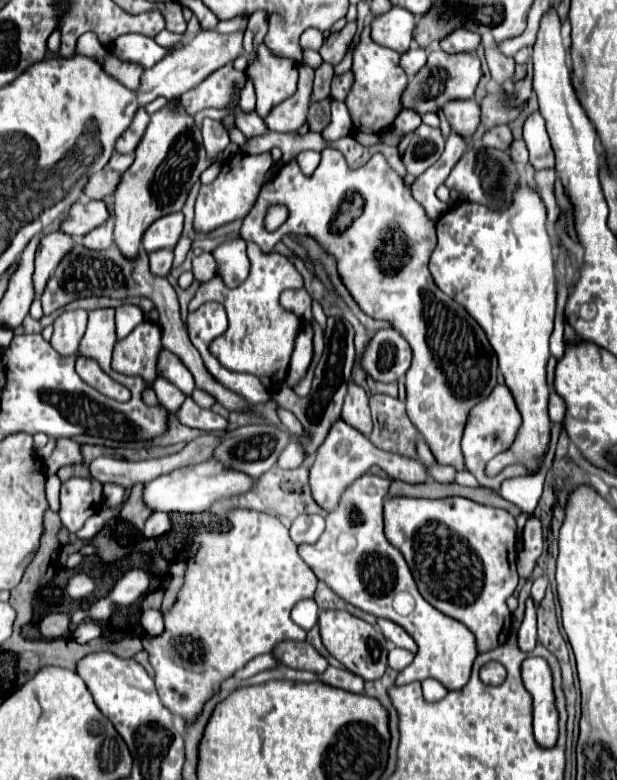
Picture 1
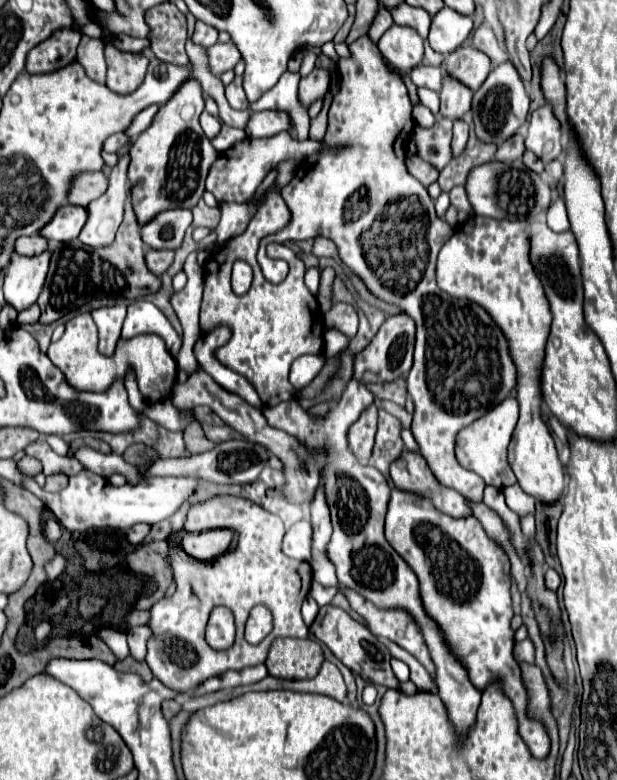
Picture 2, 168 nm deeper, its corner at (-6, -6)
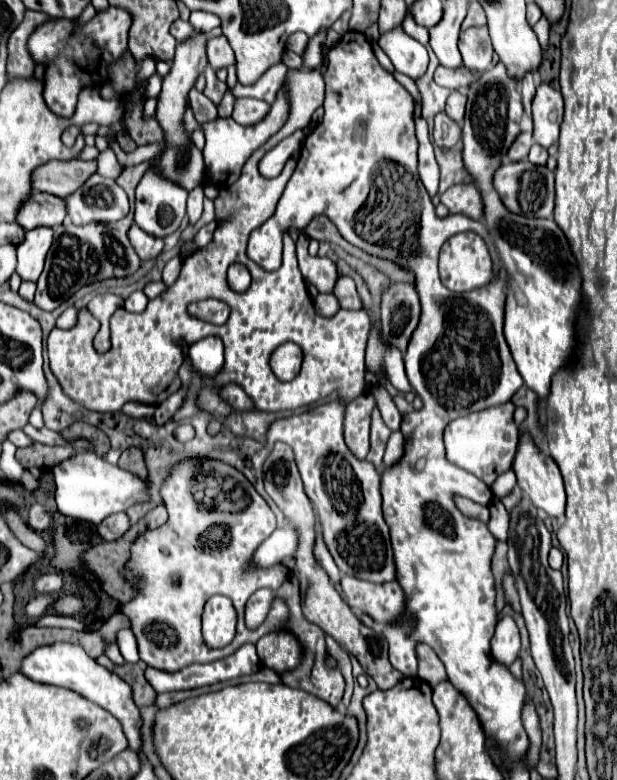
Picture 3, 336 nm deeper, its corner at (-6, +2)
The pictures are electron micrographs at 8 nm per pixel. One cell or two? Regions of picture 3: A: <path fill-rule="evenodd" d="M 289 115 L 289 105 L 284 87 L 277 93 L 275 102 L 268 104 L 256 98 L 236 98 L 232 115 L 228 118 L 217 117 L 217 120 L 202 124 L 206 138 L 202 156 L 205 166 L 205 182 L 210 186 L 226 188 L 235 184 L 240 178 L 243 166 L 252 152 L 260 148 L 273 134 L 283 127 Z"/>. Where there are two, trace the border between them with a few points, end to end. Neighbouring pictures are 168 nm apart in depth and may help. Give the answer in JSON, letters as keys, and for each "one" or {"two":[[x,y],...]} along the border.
{"A":{"two":[[271,104],[268,112],[256,123],[243,125],[230,117]]}}

